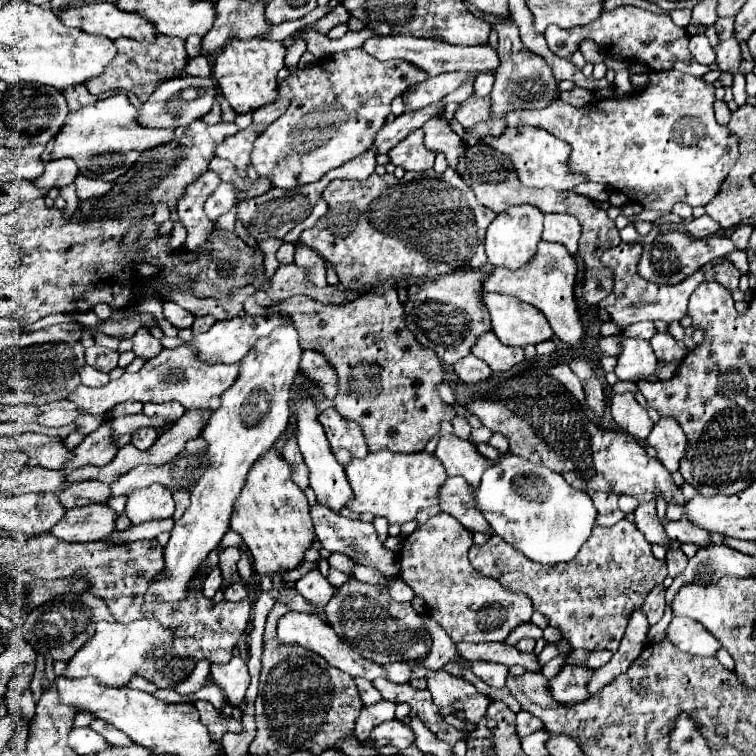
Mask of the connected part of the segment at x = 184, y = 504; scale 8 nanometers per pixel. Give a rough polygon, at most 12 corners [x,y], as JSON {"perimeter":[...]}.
{"perimeter":[[184,489],[174,491],[176,513],[174,519],[188,509],[190,493]]}

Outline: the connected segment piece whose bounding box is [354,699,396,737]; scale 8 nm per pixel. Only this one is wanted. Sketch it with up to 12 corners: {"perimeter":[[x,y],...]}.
{"perimeter":[[394,701],[362,707],[356,735],[366,737],[376,725],[394,717]]}

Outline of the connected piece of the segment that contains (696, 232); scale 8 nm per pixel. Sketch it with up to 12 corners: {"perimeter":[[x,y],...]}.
{"perimeter":[[708,215],[686,223],[686,233],[694,239],[716,235],[716,225]]}

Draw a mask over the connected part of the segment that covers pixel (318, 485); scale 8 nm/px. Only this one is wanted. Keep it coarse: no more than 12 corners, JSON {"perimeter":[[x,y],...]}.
{"perimeter":[[296,391],[298,445],[320,503],[340,511],[352,499],[314,401]]}

